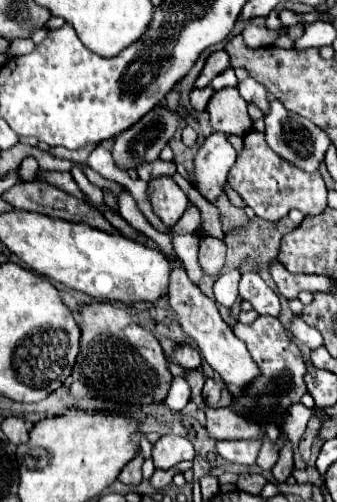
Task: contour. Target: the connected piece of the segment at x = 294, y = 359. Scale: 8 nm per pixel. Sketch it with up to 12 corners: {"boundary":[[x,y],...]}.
{"boundary":[[276,317],[234,325],[260,369],[232,399],[262,429],[306,393],[300,349]]}

